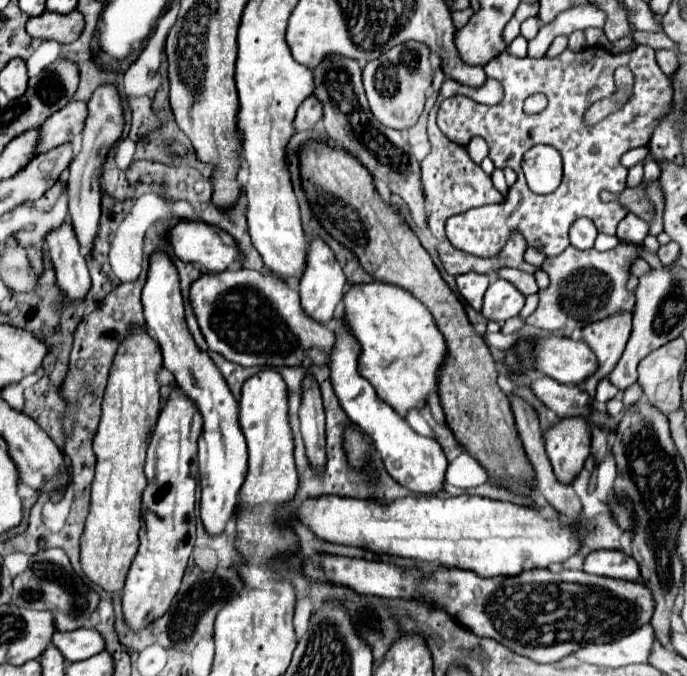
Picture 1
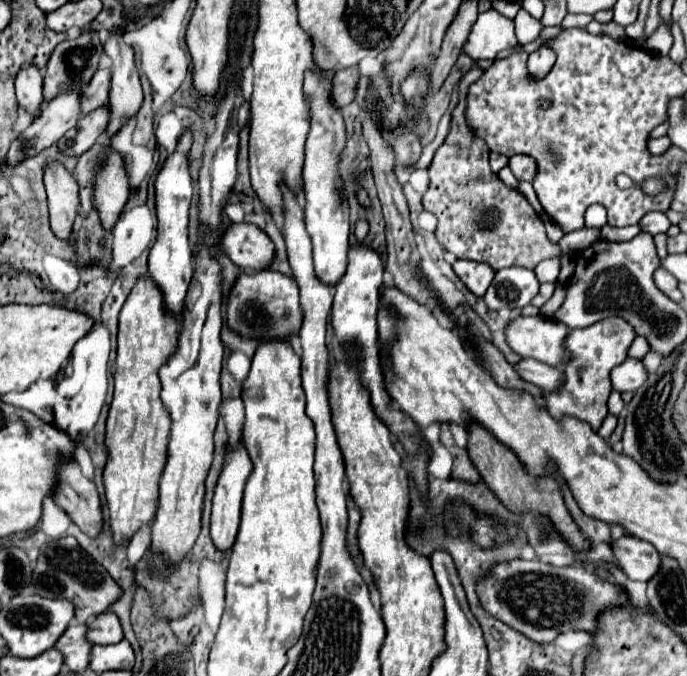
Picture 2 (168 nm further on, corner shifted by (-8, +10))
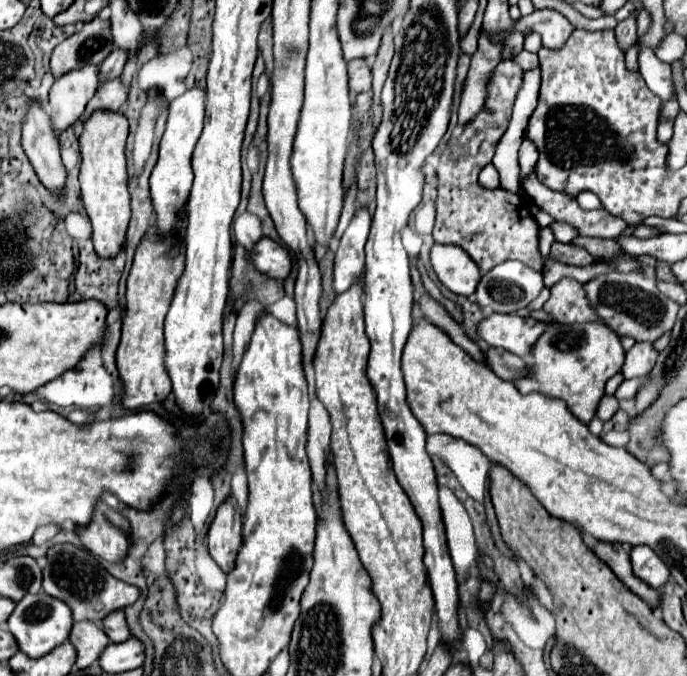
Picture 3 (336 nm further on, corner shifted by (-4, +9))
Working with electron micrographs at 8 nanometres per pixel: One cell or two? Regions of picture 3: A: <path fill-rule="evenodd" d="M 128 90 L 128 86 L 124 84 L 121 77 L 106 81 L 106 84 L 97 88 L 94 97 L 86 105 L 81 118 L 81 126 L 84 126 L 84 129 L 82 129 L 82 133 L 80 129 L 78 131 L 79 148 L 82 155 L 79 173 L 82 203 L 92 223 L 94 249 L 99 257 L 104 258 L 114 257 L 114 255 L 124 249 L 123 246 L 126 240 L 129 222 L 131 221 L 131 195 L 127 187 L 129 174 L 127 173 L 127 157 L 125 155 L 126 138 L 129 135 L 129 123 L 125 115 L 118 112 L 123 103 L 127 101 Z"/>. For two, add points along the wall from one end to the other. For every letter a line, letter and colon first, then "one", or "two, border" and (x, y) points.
A: two, border (117, 112), (100, 109), (95, 111), (86, 120), (81, 121)

